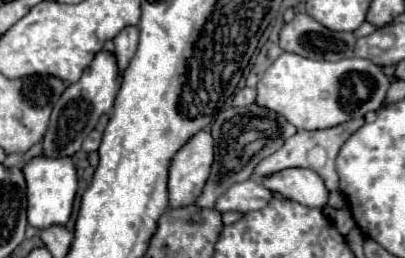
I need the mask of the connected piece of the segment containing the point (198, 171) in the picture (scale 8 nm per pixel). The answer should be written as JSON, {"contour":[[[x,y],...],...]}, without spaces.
{"contour":[[[200,131],[172,157],[168,171],[168,201],[172,209],[194,205],[210,175],[214,161],[212,135]]]}

